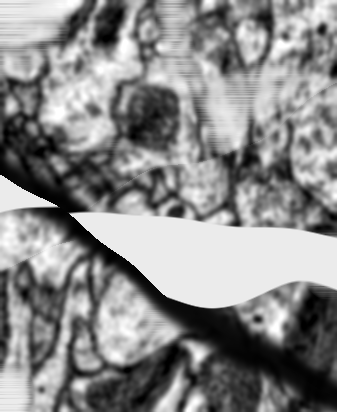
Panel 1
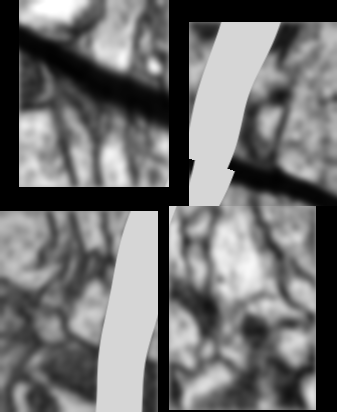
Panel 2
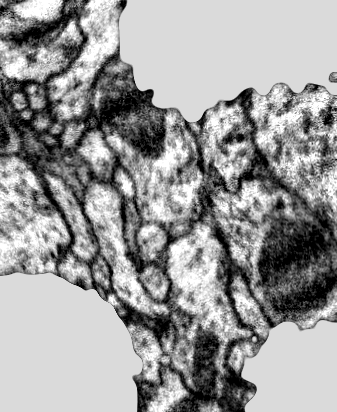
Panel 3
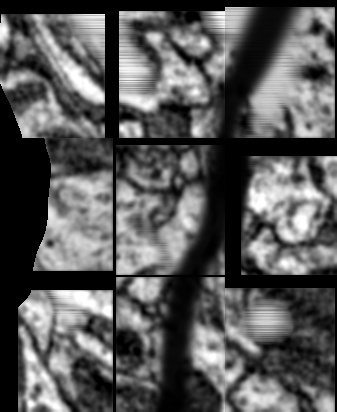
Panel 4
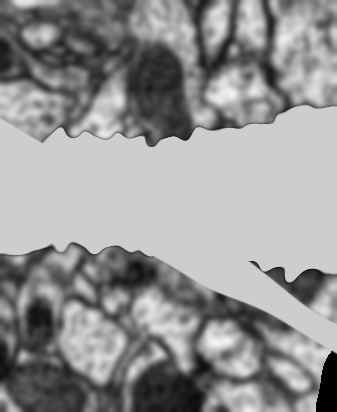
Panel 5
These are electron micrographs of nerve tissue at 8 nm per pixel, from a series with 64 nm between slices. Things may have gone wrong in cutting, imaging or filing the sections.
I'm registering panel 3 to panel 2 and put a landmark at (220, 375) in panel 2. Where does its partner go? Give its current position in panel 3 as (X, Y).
(175, 385)

